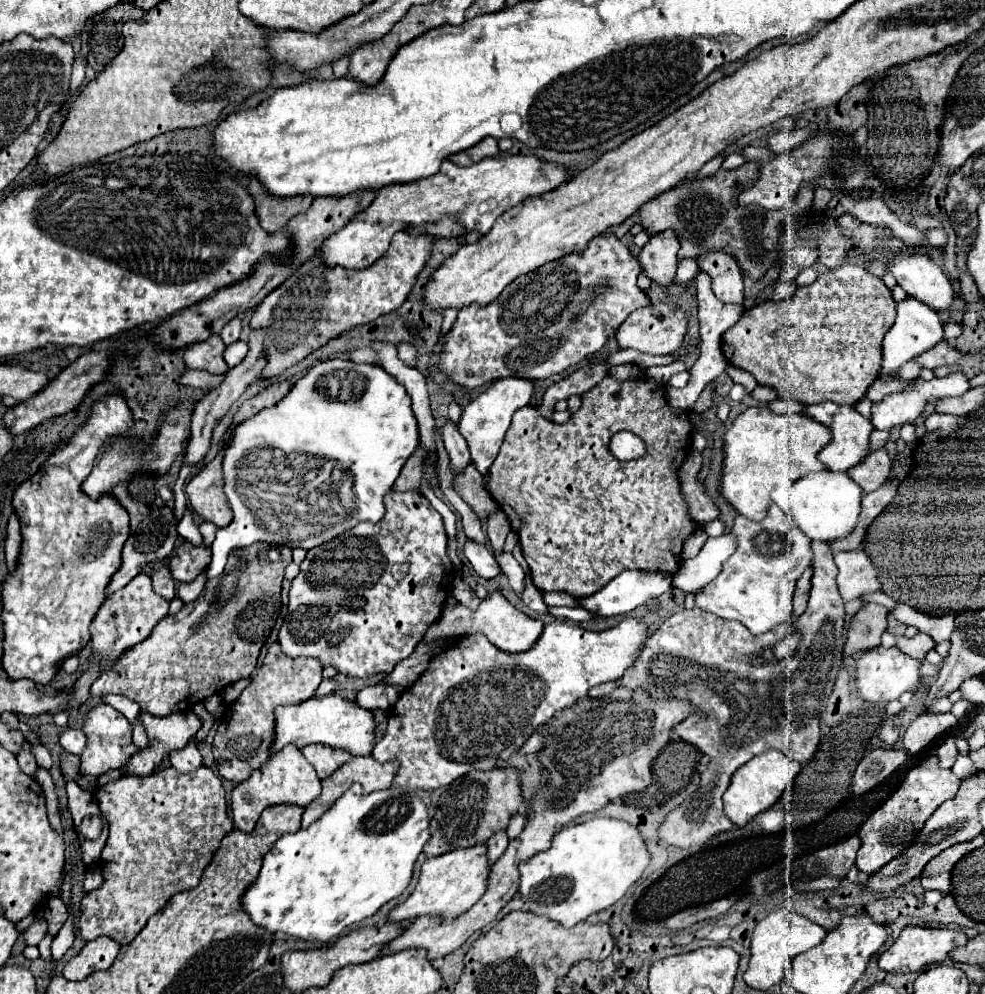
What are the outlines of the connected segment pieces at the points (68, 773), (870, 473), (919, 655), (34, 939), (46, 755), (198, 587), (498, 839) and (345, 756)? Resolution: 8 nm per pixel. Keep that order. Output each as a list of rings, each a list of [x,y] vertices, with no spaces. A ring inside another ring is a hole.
[[[61,753],[61,771],[67,779],[75,779],[79,773],[79,757],[71,753]]]
[[[879,449],[875,453],[871,453],[861,465],[855,465],[853,469],[849,469],[847,475],[863,489],[863,493],[869,493],[887,481],[891,467],[893,467],[893,463],[891,463],[887,451]]]
[[[917,633],[913,639],[897,637],[897,647],[899,647],[905,655],[923,661],[925,655],[935,647],[935,641],[933,641],[927,633]]]
[[[45,920],[33,923],[24,932],[26,944],[37,946],[43,937],[48,933],[48,924]]]
[[[33,745],[33,753],[35,753],[35,759],[37,759],[37,765],[39,767],[45,767],[45,769],[51,769],[53,767],[51,753],[43,745]]]
[[[201,573],[193,583],[181,583],[179,589],[177,589],[179,599],[181,599],[183,603],[191,603],[191,601],[195,601],[195,599],[201,595],[201,591],[203,591],[205,581],[207,581],[207,579],[205,579],[205,573]]]
[[[497,831],[489,841],[487,841],[487,847],[489,847],[489,861],[495,863],[507,849],[507,843],[509,843],[509,837],[505,831]]]
[[[321,743],[303,747],[303,755],[315,767],[319,779],[327,779],[329,775],[333,775],[339,769],[339,765],[343,765],[351,759],[349,751],[335,749],[335,747],[329,747],[329,745],[321,745]]]

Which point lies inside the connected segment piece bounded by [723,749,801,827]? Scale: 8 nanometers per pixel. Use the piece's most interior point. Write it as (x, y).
(757, 786)

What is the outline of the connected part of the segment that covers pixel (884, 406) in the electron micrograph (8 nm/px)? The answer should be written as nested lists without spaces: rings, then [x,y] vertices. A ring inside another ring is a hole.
[[[951,373],[951,375],[943,377],[943,379],[935,377],[931,381],[913,379],[909,383],[911,383],[909,391],[905,391],[905,393],[891,393],[883,401],[873,403],[873,407],[871,407],[871,423],[873,423],[875,429],[893,429],[893,427],[903,425],[903,423],[913,423],[923,413],[923,407],[929,403],[929,399],[957,397],[957,395],[963,395],[965,391],[969,391],[969,381],[961,373]]]

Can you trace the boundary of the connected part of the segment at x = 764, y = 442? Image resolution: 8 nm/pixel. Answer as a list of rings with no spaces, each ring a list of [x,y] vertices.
[[[767,405],[749,407],[747,411],[743,411],[741,415],[735,417],[731,429],[725,433],[725,475],[723,475],[723,495],[725,495],[725,499],[737,509],[739,515],[749,517],[751,521],[761,521],[767,515],[769,505],[773,503],[769,493],[775,485],[775,479],[781,479],[787,473],[791,473],[791,481],[797,481],[811,471],[827,469],[817,459],[817,453],[823,447],[827,447],[829,441],[831,441],[831,431],[825,425],[817,423],[815,419],[811,419],[807,415],[795,415],[795,413],[777,415]]]

